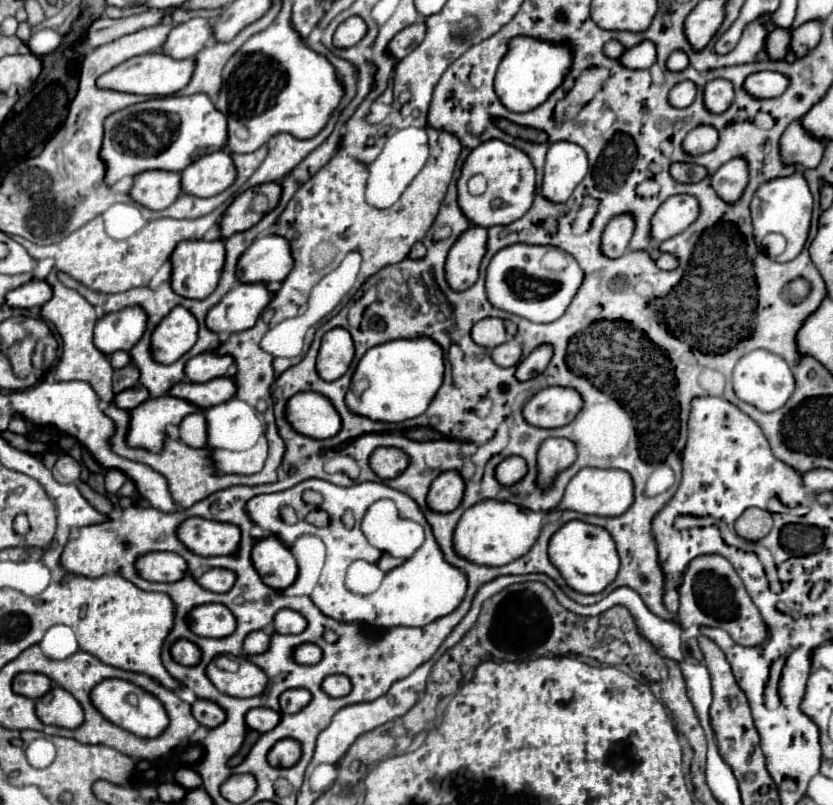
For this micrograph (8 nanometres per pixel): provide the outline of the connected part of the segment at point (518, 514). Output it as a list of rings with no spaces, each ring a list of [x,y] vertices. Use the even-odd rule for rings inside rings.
[[[482,500],[470,506],[454,530],[454,550],[476,564],[484,566],[504,566],[520,556],[524,556],[536,542],[542,528],[542,512],[524,510],[512,502]]]

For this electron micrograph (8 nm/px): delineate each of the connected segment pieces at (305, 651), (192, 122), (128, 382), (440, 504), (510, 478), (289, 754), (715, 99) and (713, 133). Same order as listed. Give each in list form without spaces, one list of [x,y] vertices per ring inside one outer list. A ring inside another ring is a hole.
[[[302,644],[296,648],[294,658],[298,664],[316,664],[322,660],[322,650],[316,644]]]
[[[206,94],[152,98],[128,106],[106,118],[102,160],[106,162],[106,184],[112,186],[124,176],[136,176],[146,170],[182,172],[194,160],[222,150],[228,142],[226,116]]]
[[[130,362],[128,366],[124,366],[120,370],[114,370],[114,394],[136,386],[138,380],[140,380],[140,372],[134,362]]]
[[[446,470],[432,482],[428,492],[428,506],[434,512],[452,512],[462,502],[464,490],[466,486],[462,476],[456,470]]]
[[[508,456],[504,458],[498,468],[496,468],[496,478],[500,484],[504,486],[512,486],[516,484],[518,480],[522,480],[528,472],[528,466],[526,466],[526,460],[522,460],[520,456]]]
[[[286,738],[274,744],[274,748],[268,752],[268,762],[276,768],[290,768],[294,766],[302,756],[302,748],[296,740]]]
[[[716,78],[712,82],[706,84],[704,88],[704,104],[710,112],[720,114],[724,110],[728,110],[728,106],[734,100],[734,86],[730,80],[724,78]]]
[[[702,124],[702,126],[694,128],[692,132],[688,132],[688,136],[682,142],[684,150],[694,156],[714,150],[716,144],[718,144],[718,130],[710,124]]]

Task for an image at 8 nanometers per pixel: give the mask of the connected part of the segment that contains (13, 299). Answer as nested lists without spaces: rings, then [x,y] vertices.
[[[30,280],[6,294],[6,304],[14,308],[42,306],[52,298],[52,286],[46,280]]]

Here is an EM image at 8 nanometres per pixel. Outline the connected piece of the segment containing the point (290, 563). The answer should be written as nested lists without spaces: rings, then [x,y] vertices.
[[[276,536],[258,540],[252,550],[252,560],[258,574],[270,588],[284,590],[296,580],[296,558],[288,550],[288,546]]]

